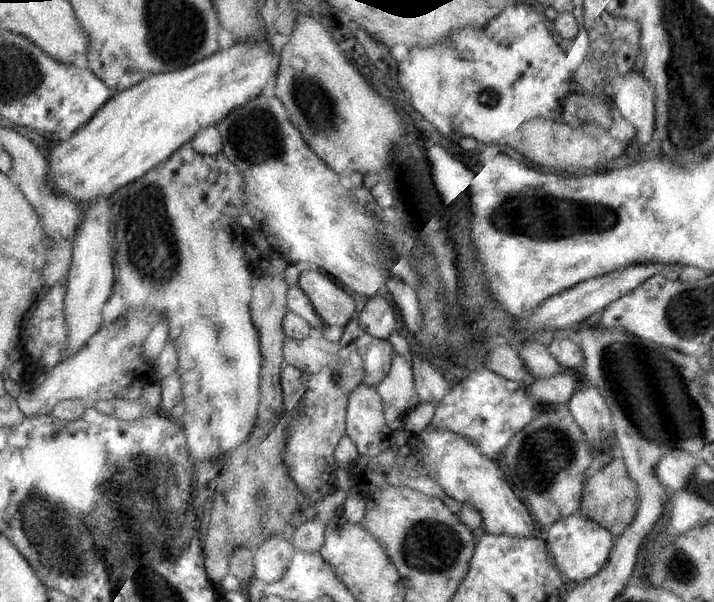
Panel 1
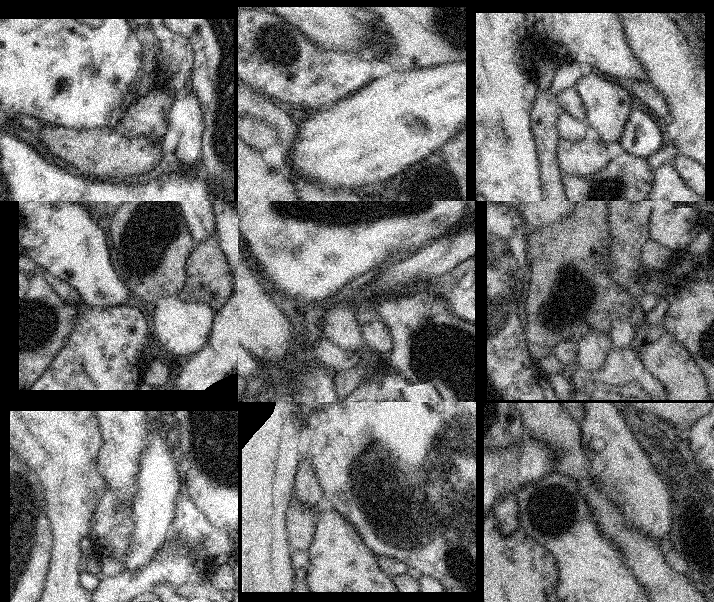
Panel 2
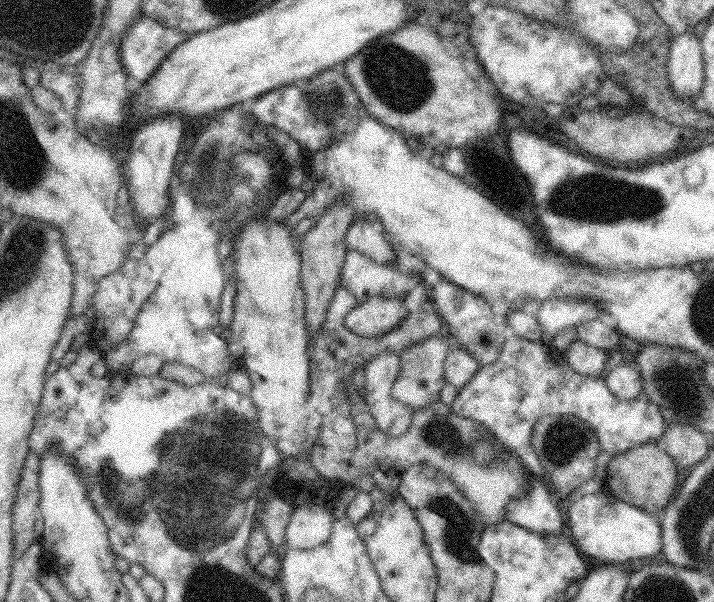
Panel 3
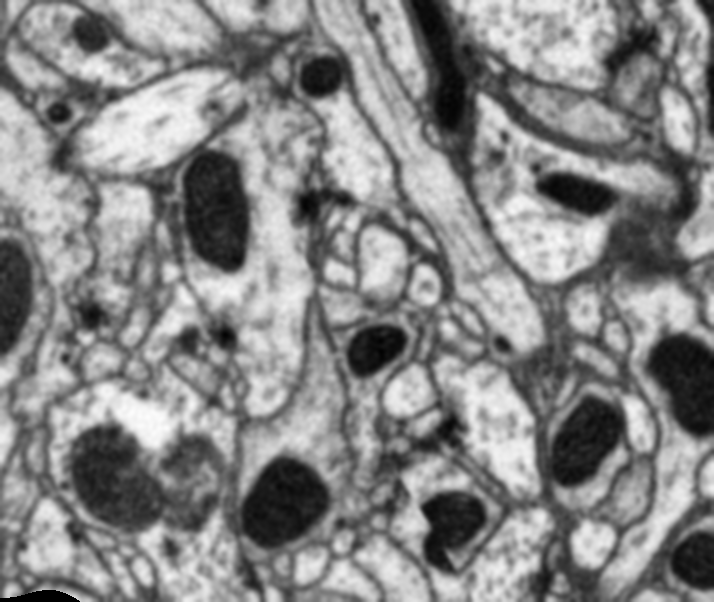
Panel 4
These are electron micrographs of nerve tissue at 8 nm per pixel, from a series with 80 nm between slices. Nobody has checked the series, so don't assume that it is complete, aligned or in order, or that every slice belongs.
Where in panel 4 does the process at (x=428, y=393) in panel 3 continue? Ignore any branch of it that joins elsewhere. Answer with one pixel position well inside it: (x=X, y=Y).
(x=452, y=334)

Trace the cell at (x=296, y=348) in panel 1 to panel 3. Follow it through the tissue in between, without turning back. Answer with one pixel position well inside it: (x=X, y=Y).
(x=377, y=316)

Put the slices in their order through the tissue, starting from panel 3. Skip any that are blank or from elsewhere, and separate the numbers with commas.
3, 1, 2, 4

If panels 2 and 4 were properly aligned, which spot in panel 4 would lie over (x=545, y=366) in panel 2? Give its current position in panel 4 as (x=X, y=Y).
(x=255, y=571)

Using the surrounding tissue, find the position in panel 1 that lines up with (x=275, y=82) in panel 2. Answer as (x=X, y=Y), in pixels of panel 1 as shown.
(x=17, y=106)

